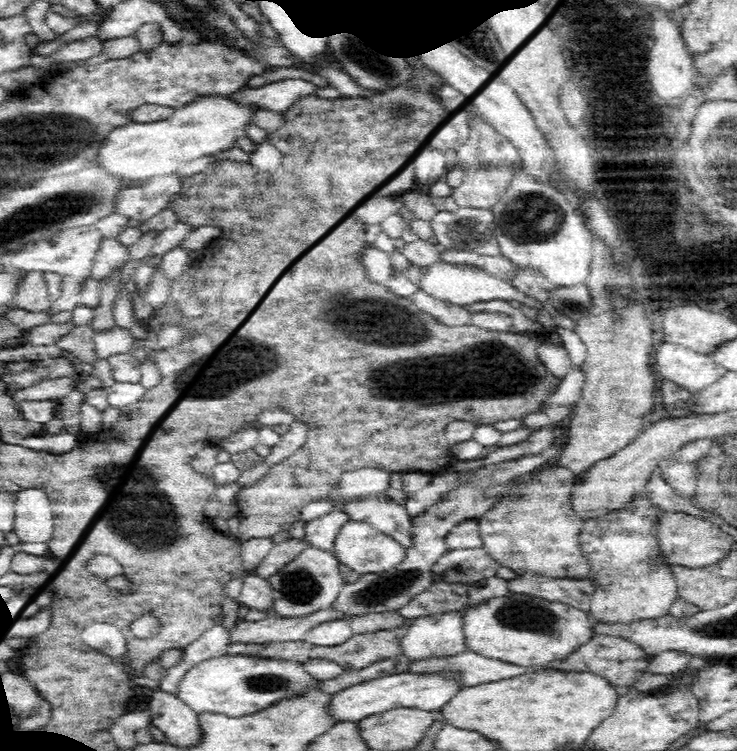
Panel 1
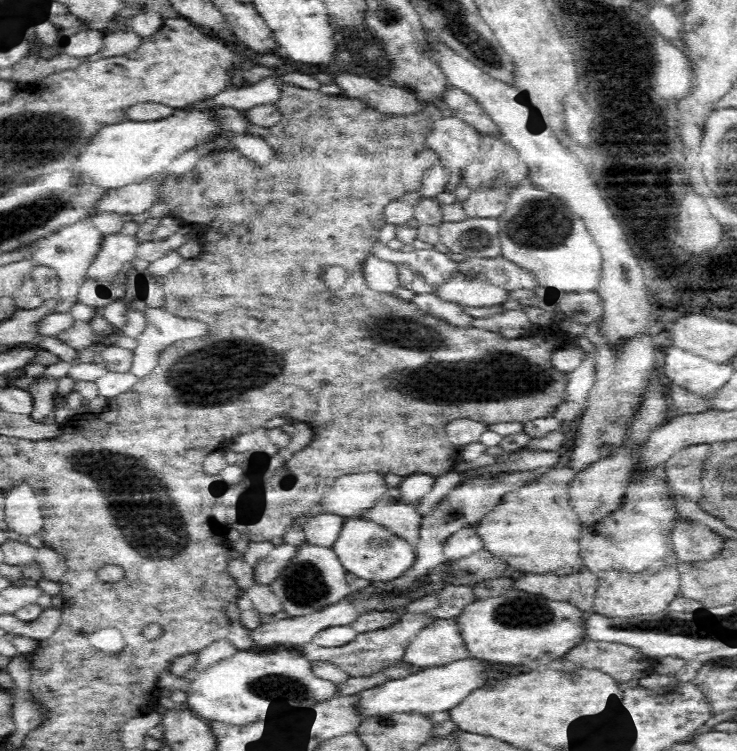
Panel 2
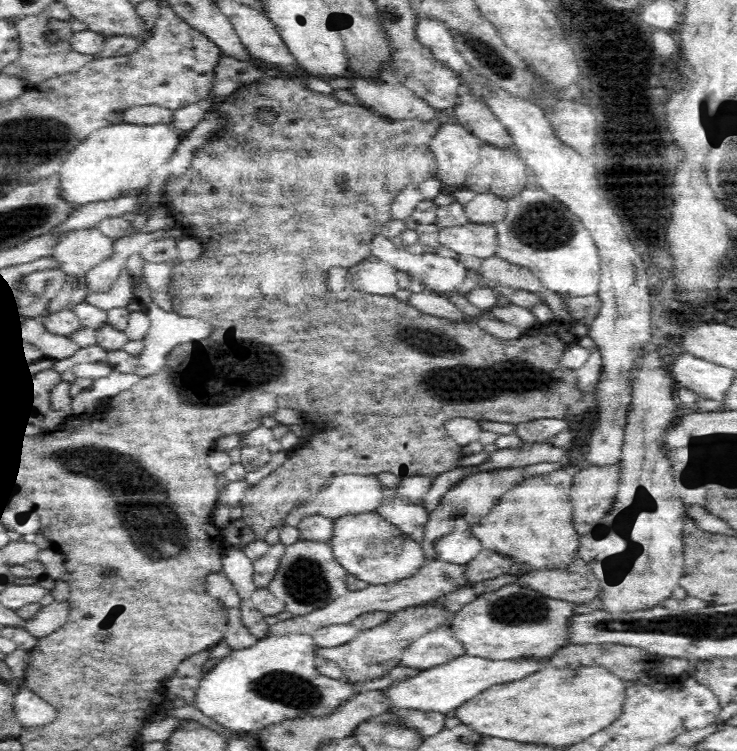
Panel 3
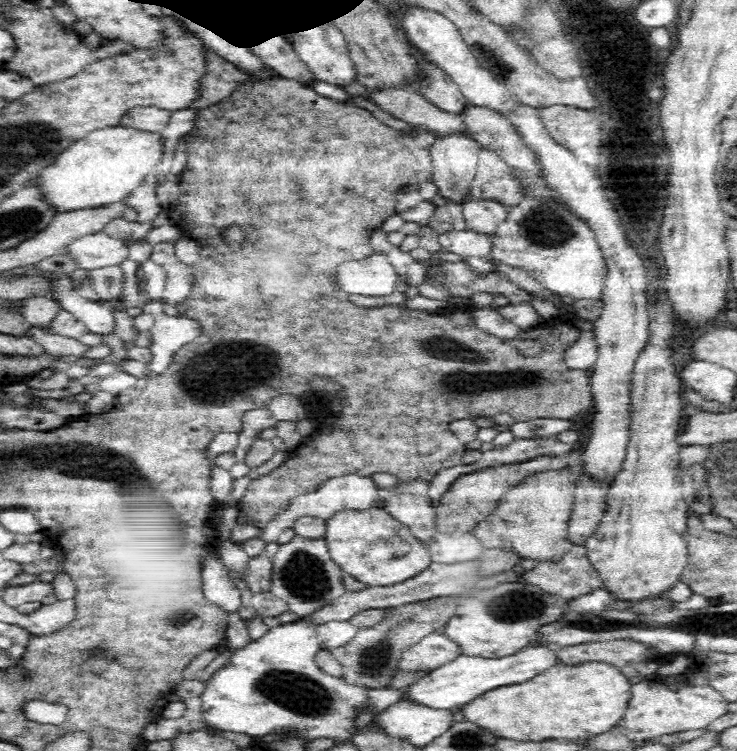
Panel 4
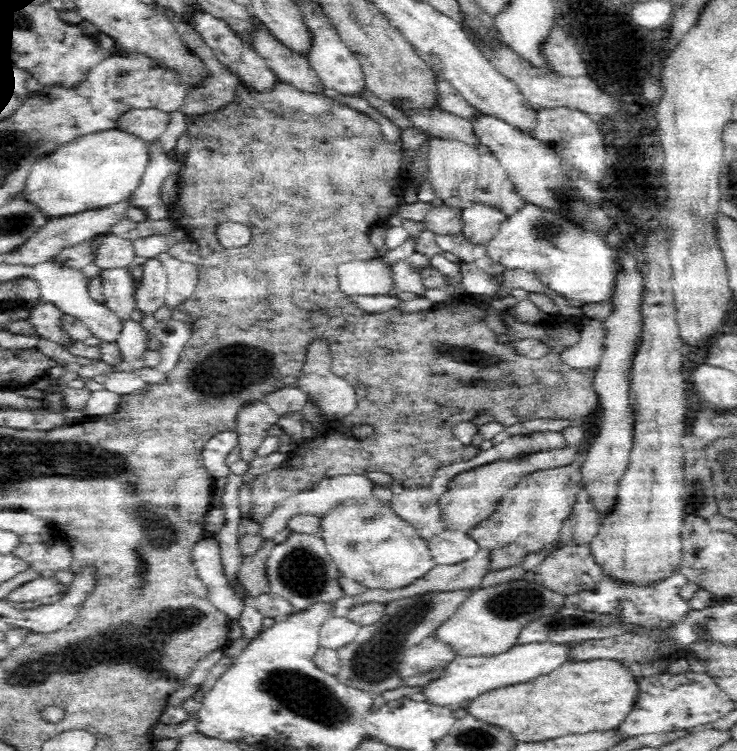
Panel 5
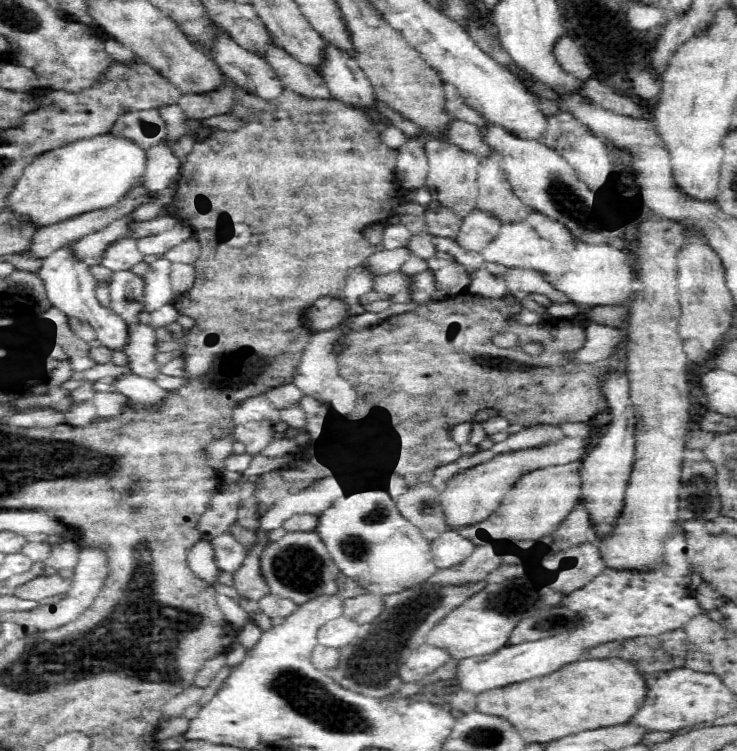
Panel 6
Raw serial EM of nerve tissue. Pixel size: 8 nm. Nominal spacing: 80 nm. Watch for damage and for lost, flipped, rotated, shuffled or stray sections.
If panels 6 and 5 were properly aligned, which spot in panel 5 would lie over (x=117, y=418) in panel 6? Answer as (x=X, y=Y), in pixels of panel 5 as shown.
(x=117, y=418)

